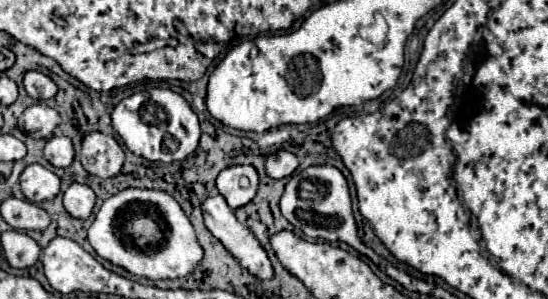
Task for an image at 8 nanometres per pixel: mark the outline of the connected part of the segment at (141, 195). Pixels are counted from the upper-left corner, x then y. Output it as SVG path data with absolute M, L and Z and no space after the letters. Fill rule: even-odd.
M125 189L119 191L117 195L105 199L105 203L101 205L101 209L95 215L93 225L89 227L89 243L95 249L95 253L115 265L121 265L123 269L127 269L129 273L137 275L137 277L147 277L147 279L175 279L175 277L185 277L189 275L189 271L193 271L193 267L197 267L197 263L201 261L201 247L197 243L195 231L191 221L185 217L183 209L179 207L179 203L165 191L153 191L153 189ZM127 203L143 203L143 205L151 205L155 207L161 217L165 219L165 237L159 245L155 247L147 247L141 249L137 245L127 245L119 235L117 235L117 213L121 207L125 207Z

